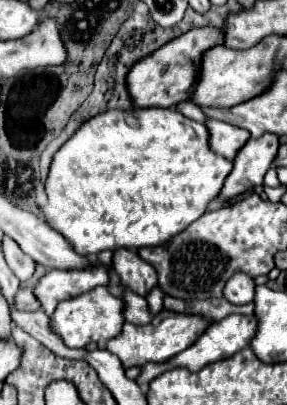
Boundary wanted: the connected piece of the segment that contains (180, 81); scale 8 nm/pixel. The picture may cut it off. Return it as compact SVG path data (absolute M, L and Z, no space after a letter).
M193 28L177 38L173 38L169 44L163 44L153 54L143 56L137 60L125 78L127 92L131 96L131 102L135 108L169 108L189 98L189 92L193 88L193 80L197 80L197 60L201 58L201 52L205 48L213 48L215 44L221 44L221 30L219 28Z

